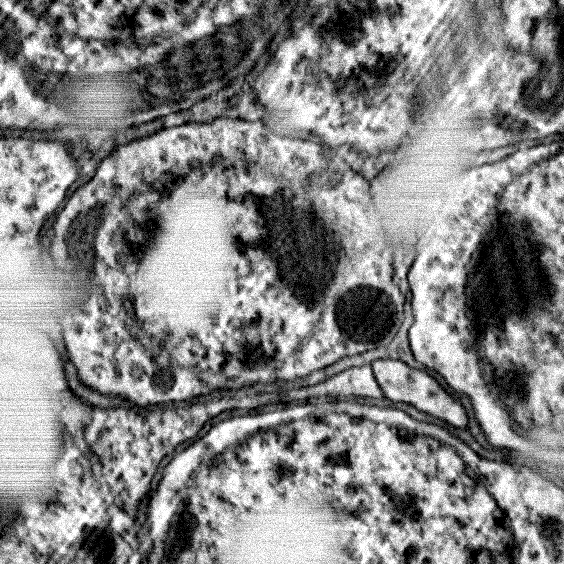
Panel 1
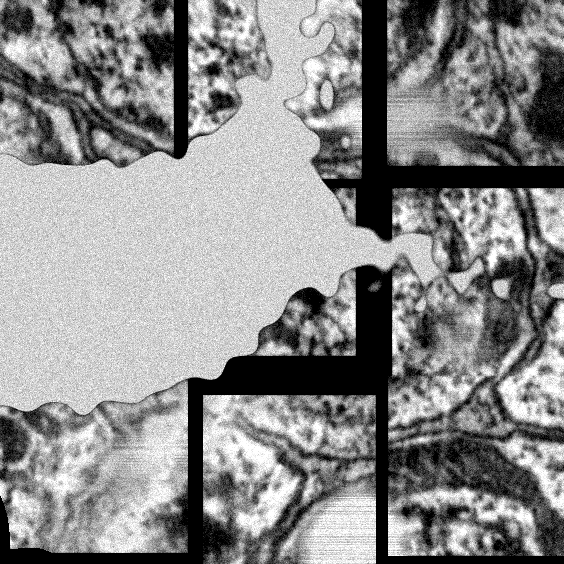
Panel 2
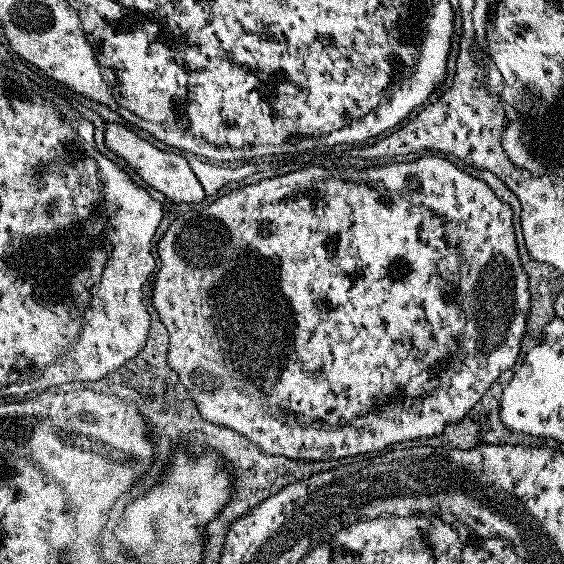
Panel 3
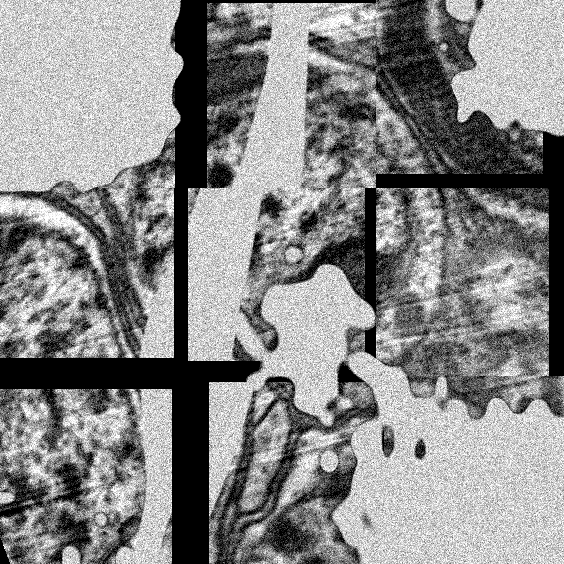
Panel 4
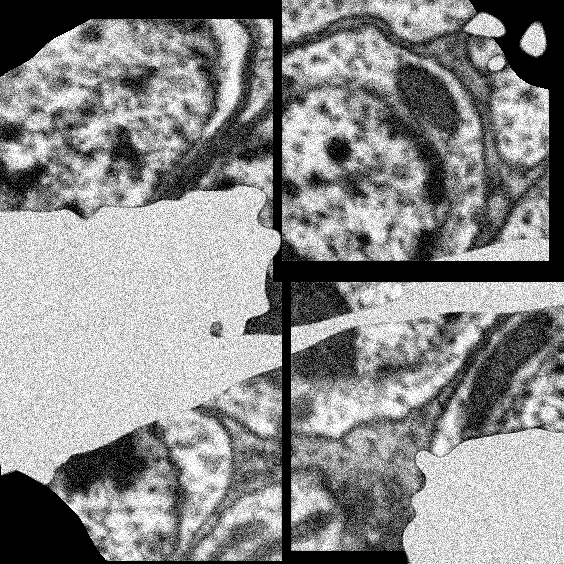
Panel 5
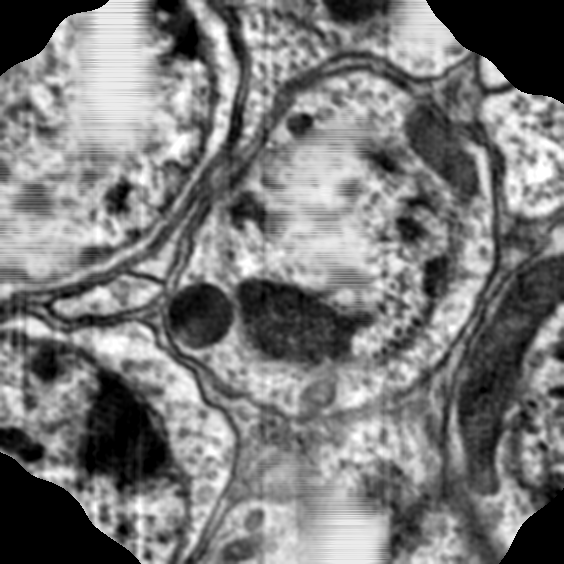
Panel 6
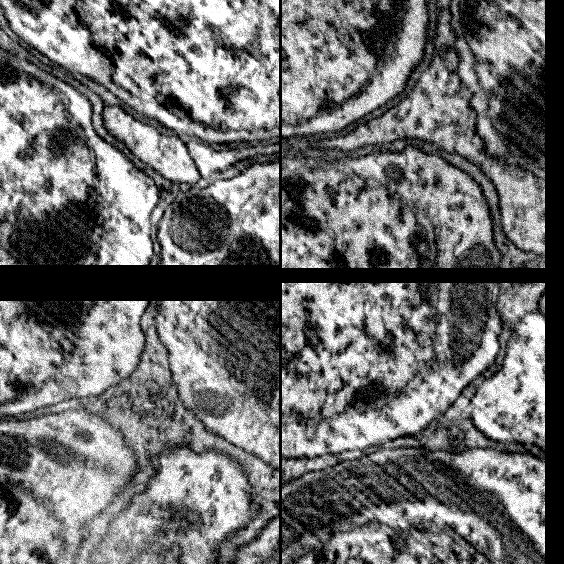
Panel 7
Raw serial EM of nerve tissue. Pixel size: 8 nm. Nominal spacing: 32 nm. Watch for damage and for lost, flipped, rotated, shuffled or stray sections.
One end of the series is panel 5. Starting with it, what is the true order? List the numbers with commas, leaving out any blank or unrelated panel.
5, 3, 4, 7, 6, 2, 1

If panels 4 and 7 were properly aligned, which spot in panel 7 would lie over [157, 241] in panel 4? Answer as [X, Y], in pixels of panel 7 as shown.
[310, 195]

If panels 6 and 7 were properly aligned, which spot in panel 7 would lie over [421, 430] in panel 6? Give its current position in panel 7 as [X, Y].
[260, 503]

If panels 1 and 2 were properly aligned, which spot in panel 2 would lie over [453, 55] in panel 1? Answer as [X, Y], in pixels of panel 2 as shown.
[87, 492]

